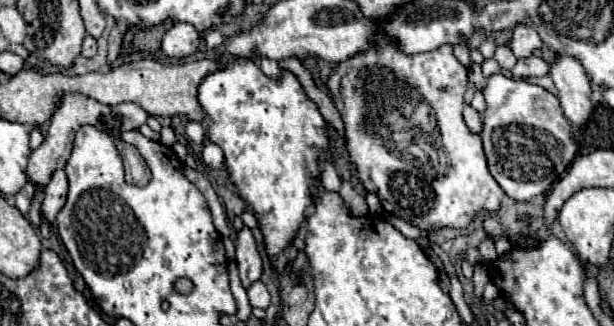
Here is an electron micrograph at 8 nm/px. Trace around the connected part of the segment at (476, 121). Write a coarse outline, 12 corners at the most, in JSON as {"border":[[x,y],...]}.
{"border":[[464,106],[464,120],[472,132],[482,130],[480,114],[470,106]]}

